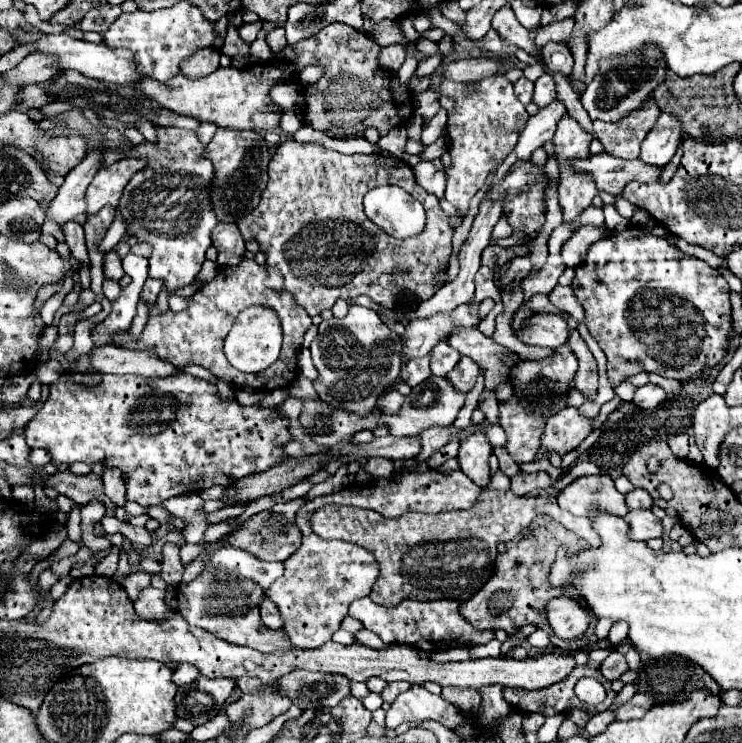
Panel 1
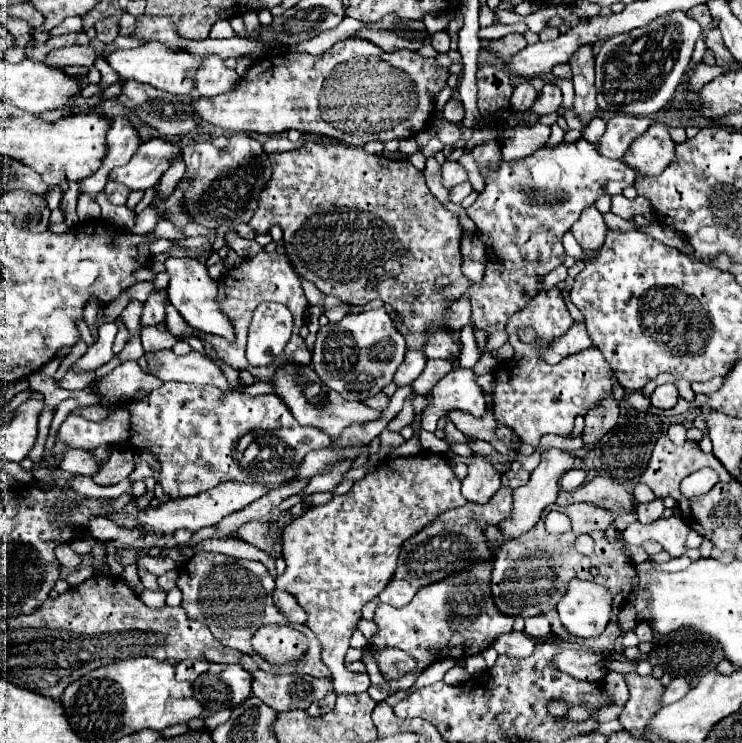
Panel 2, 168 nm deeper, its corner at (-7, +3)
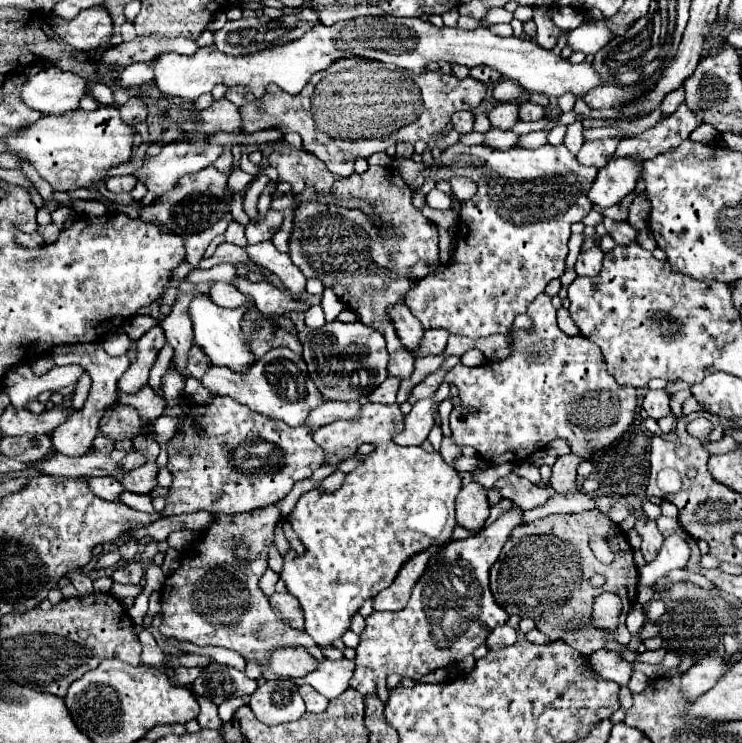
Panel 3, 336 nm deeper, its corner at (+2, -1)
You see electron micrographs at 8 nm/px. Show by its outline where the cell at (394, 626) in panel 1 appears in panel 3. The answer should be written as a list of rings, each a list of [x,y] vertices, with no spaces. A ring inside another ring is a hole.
[[[514,504],[492,524],[484,526],[480,534],[466,540],[452,540],[430,558],[428,570],[416,582],[406,608],[368,616],[366,630],[360,634],[360,644],[356,648],[356,672],[350,686],[370,696],[376,694],[378,680],[386,680],[386,672],[420,680],[436,668],[460,662],[486,642],[492,628],[506,624],[508,614],[492,598],[488,572],[512,530],[522,524],[526,524],[522,510]]]

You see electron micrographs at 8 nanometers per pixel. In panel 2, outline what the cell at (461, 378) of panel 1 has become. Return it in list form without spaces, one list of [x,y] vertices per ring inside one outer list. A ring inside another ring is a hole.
[[[455,368],[451,374],[447,374],[443,380],[439,380],[433,390],[427,394],[429,404],[423,408],[421,414],[421,426],[429,432],[435,432],[437,420],[451,410],[465,410],[473,416],[483,416],[487,410],[485,398],[481,388],[475,384],[473,370]]]

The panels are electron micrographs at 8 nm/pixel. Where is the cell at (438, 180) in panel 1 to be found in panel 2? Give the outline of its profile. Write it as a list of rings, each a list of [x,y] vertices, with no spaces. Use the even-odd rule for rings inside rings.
[[[445,162],[441,166],[441,172],[443,172],[443,186],[445,188],[451,188],[451,186],[467,180],[467,170],[459,162]]]

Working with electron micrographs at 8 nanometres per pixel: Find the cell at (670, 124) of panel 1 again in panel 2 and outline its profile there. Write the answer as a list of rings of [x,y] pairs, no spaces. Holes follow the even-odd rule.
[[[651,124],[625,152],[623,162],[637,170],[639,176],[659,176],[673,160],[675,142],[669,138],[665,124]]]

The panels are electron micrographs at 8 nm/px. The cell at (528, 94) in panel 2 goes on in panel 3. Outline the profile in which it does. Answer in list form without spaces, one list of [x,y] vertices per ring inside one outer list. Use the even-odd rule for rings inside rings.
[[[500,102],[488,112],[488,118],[494,128],[510,130],[518,122],[518,104],[516,102]]]

